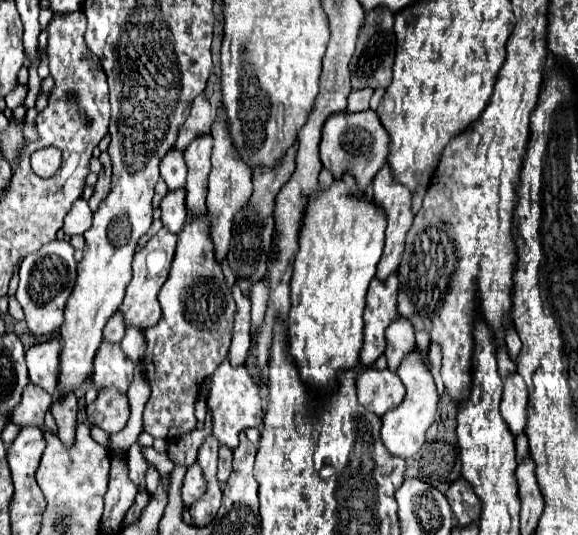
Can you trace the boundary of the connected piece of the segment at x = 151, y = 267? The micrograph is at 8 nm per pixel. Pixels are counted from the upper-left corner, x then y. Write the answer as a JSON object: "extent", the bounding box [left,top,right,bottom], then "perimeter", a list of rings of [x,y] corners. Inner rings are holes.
{"extent":[121,228,177,330],"perimeter":[[[161,228],[143,248],[137,250],[135,260],[133,260],[133,280],[127,286],[127,294],[125,300],[121,304],[121,312],[125,316],[125,324],[133,326],[137,330],[145,330],[149,326],[155,326],[161,318],[161,306],[157,300],[157,294],[161,290],[161,286],[165,284],[167,276],[169,276],[169,268],[171,268],[171,260],[175,254],[175,244],[177,244],[177,234]]]}

